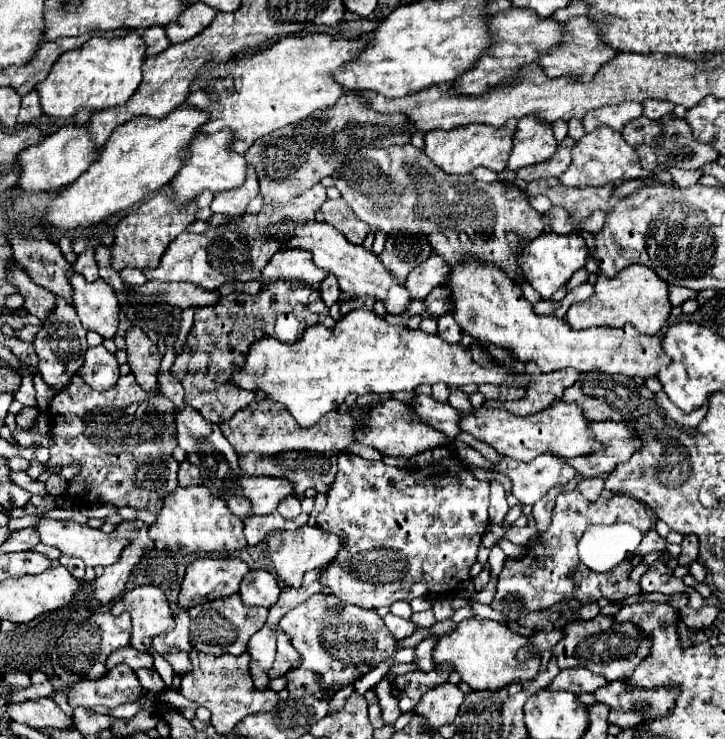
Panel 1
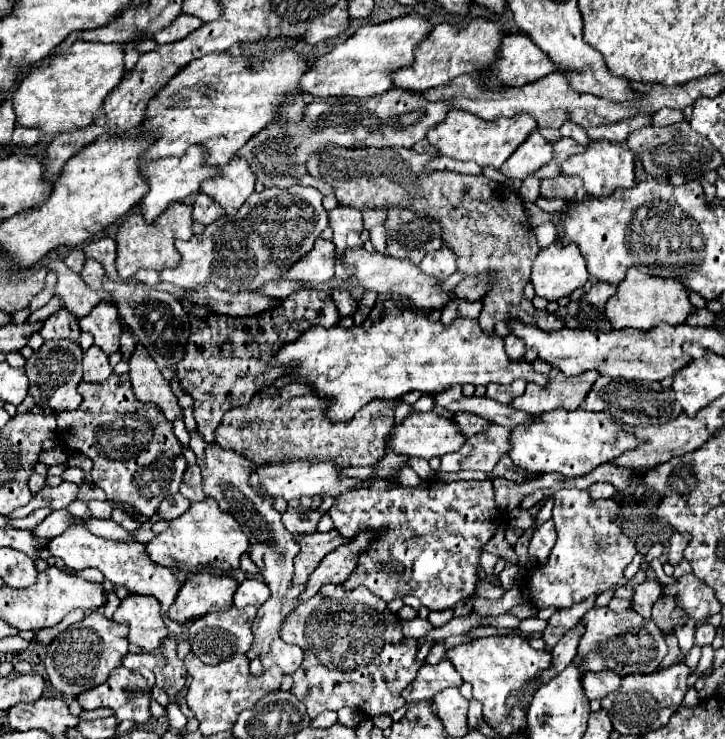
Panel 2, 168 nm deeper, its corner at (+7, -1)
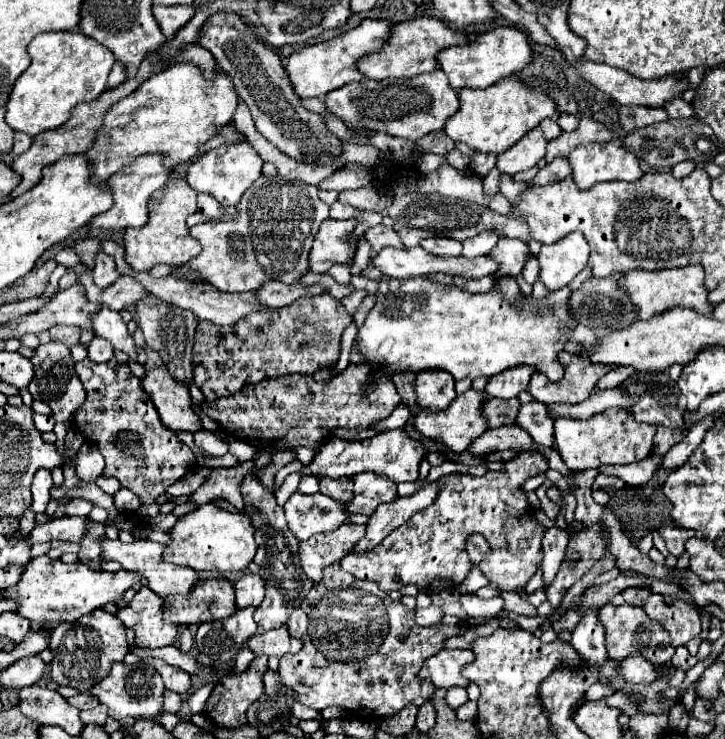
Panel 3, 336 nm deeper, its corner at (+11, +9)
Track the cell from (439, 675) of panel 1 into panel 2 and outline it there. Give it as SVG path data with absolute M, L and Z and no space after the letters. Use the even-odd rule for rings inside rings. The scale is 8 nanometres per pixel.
M444 658L434 666L424 664L418 670L418 676L414 678L414 682L402 692L402 698L408 704L418 700L432 700L432 696L436 696L440 690L448 686L456 686L456 688L462 686L462 678L456 672L456 668L448 662L448 658Z

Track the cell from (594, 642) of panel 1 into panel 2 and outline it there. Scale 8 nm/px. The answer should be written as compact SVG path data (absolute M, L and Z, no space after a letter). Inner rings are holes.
M592 608L584 618L584 626L586 632L580 638L580 646L578 646L578 654L584 658L584 668L590 672L600 672L600 670L618 670L620 674L652 674L654 670L660 668L662 658L668 654L668 644L664 640L662 630L652 622L652 620L644 620L642 616L638 616L634 610L626 610L630 612L630 622L624 618L624 612L612 612L610 608Z

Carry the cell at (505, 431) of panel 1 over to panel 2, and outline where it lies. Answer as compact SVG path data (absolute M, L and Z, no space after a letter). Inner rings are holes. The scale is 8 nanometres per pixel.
M564 408L536 416L530 426L516 426L510 442L512 450L508 454L516 466L530 472L560 472L566 478L586 476L600 464L612 462L620 454L640 446L640 438L622 430L606 412L568 412Z

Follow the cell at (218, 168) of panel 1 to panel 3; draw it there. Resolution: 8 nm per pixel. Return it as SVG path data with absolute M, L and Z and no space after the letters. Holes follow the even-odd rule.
M144 154L140 158L136 158L130 166L120 168L116 174L112 174L106 182L112 188L114 194L114 206L96 216L90 226L94 228L106 228L106 230L120 230L120 228L140 228L148 222L148 200L152 196L152 192L162 190L166 186L166 182L172 178L172 168L168 168L164 164L162 154Z

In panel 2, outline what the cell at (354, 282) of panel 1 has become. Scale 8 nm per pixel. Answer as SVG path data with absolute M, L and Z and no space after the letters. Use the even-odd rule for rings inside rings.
M358 248L358 250L346 250L344 266L356 268L356 280L366 290L374 290L374 292L398 292L402 296L406 294L408 300L412 302L412 306L422 308L426 312L428 310L440 310L442 306L446 306L448 300L452 300L452 290L442 290L442 282L436 282L436 278L428 278L428 274L424 274L422 270L418 270L418 266L412 264L412 262L396 260L396 258L386 256L386 254L368 252L364 248Z

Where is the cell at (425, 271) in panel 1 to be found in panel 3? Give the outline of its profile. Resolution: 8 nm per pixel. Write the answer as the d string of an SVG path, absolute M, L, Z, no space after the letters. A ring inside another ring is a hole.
M426 238L420 242L420 246L434 256L460 256L462 252L462 244L448 238Z

